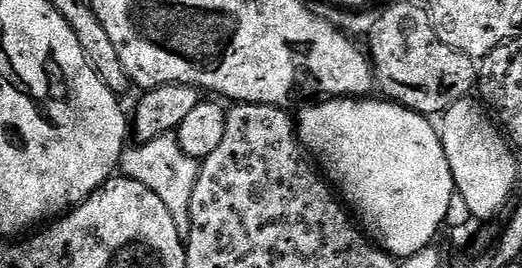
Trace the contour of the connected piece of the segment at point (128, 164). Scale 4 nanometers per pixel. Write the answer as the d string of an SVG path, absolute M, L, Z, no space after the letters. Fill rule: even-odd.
M169 134L147 143L127 146L122 153L120 171L125 178L140 181L140 185L148 185L148 189L152 189L152 193L156 193L156 197L164 201L168 213L172 213L172 221L176 221L176 229L185 233L190 230L192 189L196 187L199 166L199 160L189 159L178 148L177 138Z

